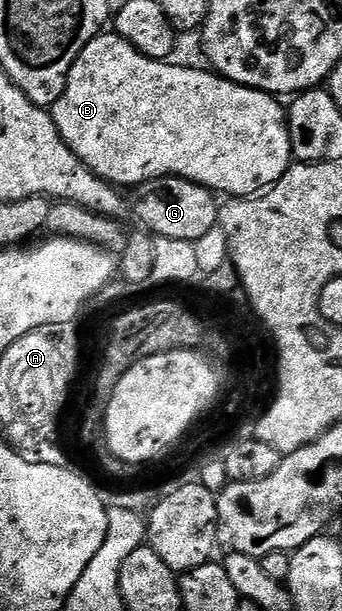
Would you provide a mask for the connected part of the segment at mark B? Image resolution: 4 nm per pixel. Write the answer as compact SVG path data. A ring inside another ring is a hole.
M102 32L93 38L83 48L83 52L73 62L71 72L67 76L67 84L63 88L63 96L51 107L51 113L63 140L79 156L79 160L93 173L112 184L114 187L130 186L136 188L156 178L186 178L192 182L198 182L200 186L206 186L208 190L220 192L225 196L244 198L258 193L259 188L268 188L275 185L285 175L291 165L293 149L289 139L289 123L287 110L280 106L278 99L271 94L264 94L262 90L252 90L246 86L235 84L231 80L222 78L212 69L192 70L189 66L172 66L174 63L159 58L148 58L140 54L127 40L123 40L116 32Z

